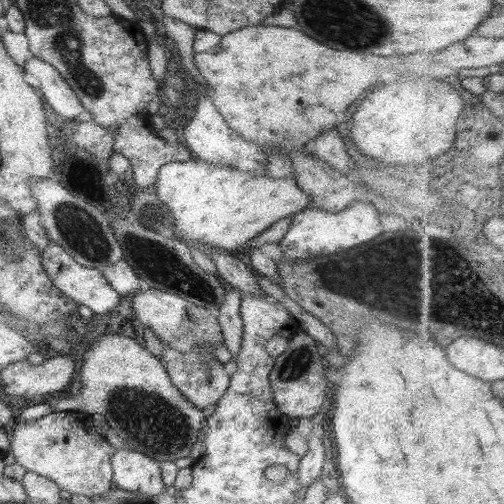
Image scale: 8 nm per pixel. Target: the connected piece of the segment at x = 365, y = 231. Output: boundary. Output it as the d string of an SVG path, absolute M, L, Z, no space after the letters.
M361 198L341 212L325 212L320 208L305 208L291 216L283 238L279 240L282 258L307 260L316 256L327 256L331 252L341 252L363 244L381 234L381 217L371 204L361 204Z

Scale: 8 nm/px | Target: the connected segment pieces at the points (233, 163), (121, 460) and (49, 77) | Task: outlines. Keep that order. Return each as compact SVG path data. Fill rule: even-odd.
M198 89L197 108L191 120L183 127L183 144L196 157L207 164L217 166L228 166L251 176L266 176L266 156L264 149L245 141L241 136L235 134L217 112L214 104Z
M127 447L117 449L110 458L112 484L127 492L157 496L164 492L159 464Z
M34 56L26 60L23 68L32 76L41 100L46 101L53 111L64 117L68 125L73 125L74 119L84 108L61 75L50 64Z

